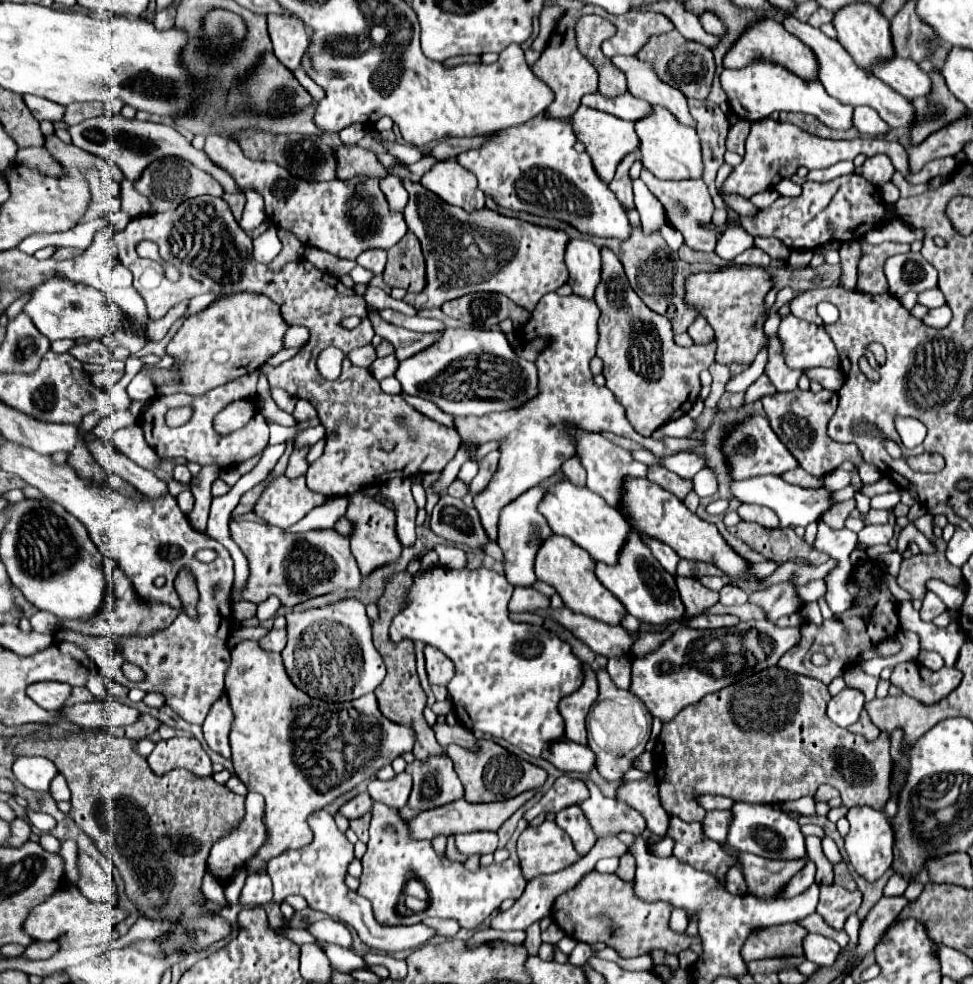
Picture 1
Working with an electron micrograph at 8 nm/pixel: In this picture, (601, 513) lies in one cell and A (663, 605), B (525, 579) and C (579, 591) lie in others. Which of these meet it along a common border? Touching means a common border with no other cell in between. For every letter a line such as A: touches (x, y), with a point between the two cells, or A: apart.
A: touches (618, 555)
B: touches (541, 502)
C: touches (576, 545)

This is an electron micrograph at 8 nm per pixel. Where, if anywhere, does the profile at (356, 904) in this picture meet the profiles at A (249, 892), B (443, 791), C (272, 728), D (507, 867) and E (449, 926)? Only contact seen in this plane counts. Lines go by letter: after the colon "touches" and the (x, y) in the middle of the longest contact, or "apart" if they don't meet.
A: touches (271, 886)
B: apart
C: touches (301, 846)
D: touches (378, 921)
E: touches (432, 928)

